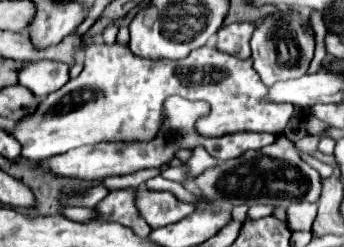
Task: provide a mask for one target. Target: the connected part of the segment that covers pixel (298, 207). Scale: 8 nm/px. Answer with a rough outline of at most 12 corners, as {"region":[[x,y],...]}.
{"region":[[294,201],[288,207],[290,231],[310,231],[316,203]]}

